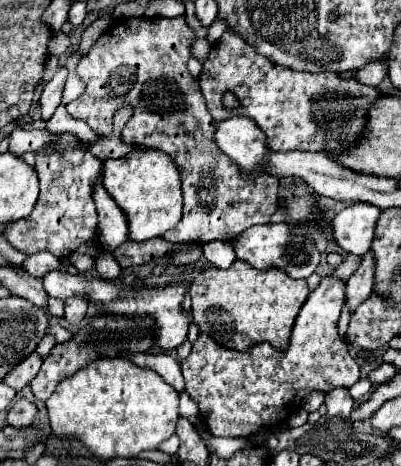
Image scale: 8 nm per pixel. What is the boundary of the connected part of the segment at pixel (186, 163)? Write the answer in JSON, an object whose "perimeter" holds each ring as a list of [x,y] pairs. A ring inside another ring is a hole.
{"perimeter":[[[140,17],[126,19],[120,25],[104,31],[92,45],[90,53],[84,55],[76,67],[80,79],[86,83],[84,95],[66,105],[66,111],[84,123],[98,135],[110,135],[114,129],[114,113],[122,105],[132,105],[134,115],[124,125],[122,135],[128,143],[152,143],[160,151],[168,153],[180,171],[182,195],[184,195],[184,215],[182,221],[162,235],[168,243],[210,243],[210,241],[234,241],[240,233],[256,223],[270,223],[276,211],[276,193],[280,181],[272,175],[246,175],[232,163],[216,143],[212,143],[212,115],[206,109],[204,95],[200,95],[198,79],[186,69],[190,57],[190,39],[194,31],[186,25],[184,17],[164,19],[164,17]]]}

